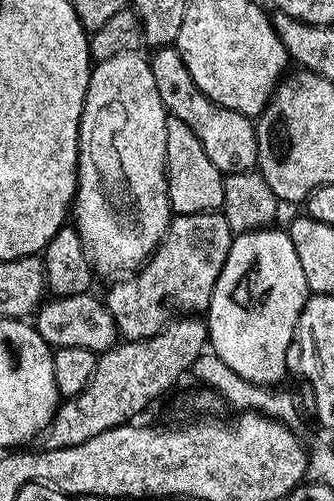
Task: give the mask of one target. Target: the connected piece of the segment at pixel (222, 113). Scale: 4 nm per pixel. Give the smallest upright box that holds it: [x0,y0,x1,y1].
[149,47,258,174]

